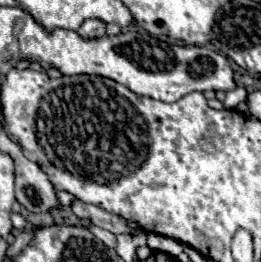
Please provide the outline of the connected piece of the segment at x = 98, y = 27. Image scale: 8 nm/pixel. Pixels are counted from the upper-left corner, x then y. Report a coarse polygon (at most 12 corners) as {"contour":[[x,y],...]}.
{"contour":[[86,20],[76,32],[84,38],[104,36],[104,22]]}

